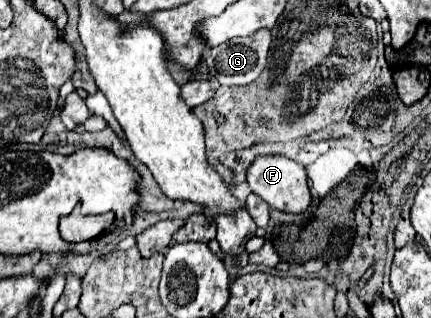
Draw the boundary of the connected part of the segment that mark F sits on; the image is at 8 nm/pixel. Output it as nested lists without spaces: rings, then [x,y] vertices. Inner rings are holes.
[[[258,155],[254,163],[248,167],[248,185],[250,189],[262,197],[270,207],[284,211],[306,211],[312,199],[310,189],[306,185],[306,169],[286,155]]]

